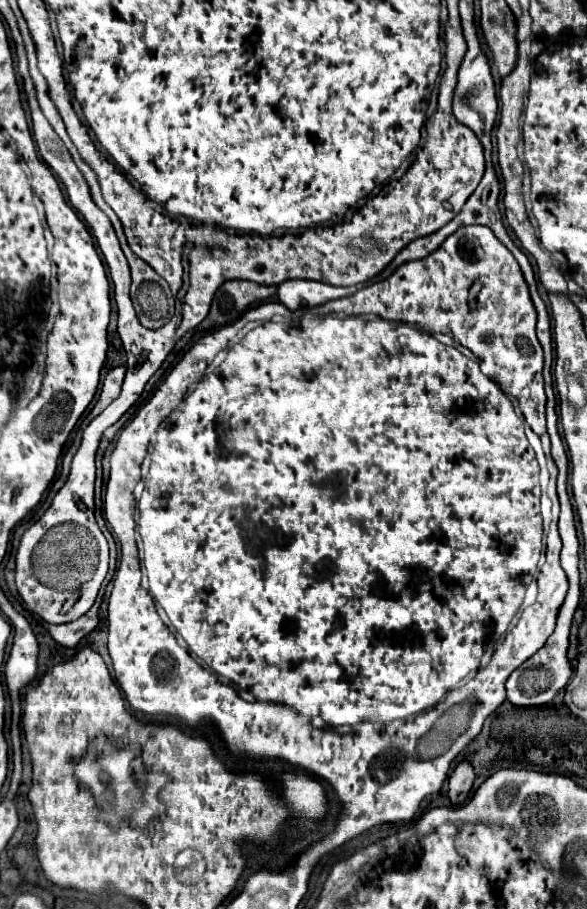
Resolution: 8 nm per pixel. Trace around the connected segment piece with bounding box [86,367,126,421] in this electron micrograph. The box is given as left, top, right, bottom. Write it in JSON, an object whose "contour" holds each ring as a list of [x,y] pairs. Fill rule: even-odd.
{"contour":[[[114,367],[114,369],[106,375],[106,379],[104,379],[104,383],[102,383],[100,397],[98,397],[96,405],[92,407],[92,411],[88,413],[86,421],[94,419],[100,411],[104,411],[104,409],[120,395],[120,391],[122,391],[122,381],[124,381],[124,373],[126,373],[126,367]]]}

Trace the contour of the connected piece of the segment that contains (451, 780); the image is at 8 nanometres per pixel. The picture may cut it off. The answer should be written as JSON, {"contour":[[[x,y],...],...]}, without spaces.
{"contour":[[[462,761],[454,771],[452,775],[448,777],[448,799],[454,807],[458,805],[464,805],[466,799],[468,799],[468,793],[474,785],[474,769],[468,761]]]}

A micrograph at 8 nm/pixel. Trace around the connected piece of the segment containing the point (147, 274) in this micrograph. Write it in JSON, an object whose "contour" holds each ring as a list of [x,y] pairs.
{"contour":[[[128,261],[128,265],[130,265],[130,271],[132,271],[132,301],[136,301],[136,289],[138,289],[138,285],[142,283],[142,281],[152,281],[152,277],[156,277],[154,275],[154,271],[146,265],[146,261]]]}

